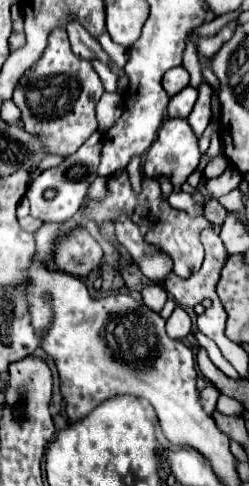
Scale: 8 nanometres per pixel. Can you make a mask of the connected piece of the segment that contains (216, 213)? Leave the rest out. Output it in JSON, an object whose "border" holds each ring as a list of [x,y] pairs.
{"border":[[[209,200],[209,202],[205,204],[205,218],[207,218],[209,222],[221,226],[223,220],[225,220],[225,216],[227,216],[227,210],[225,210],[217,200]]]}

